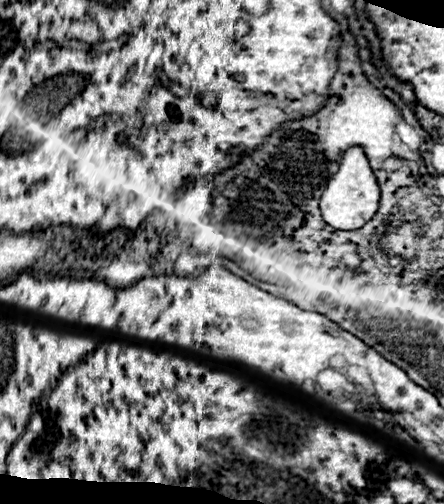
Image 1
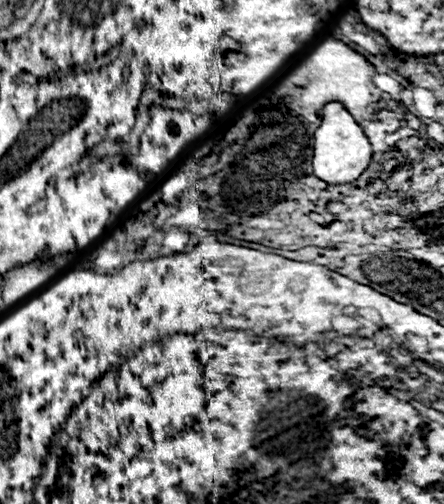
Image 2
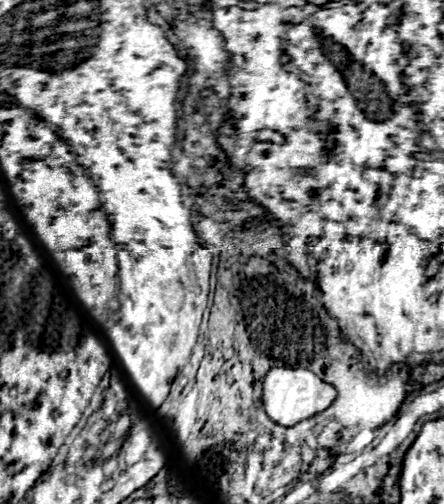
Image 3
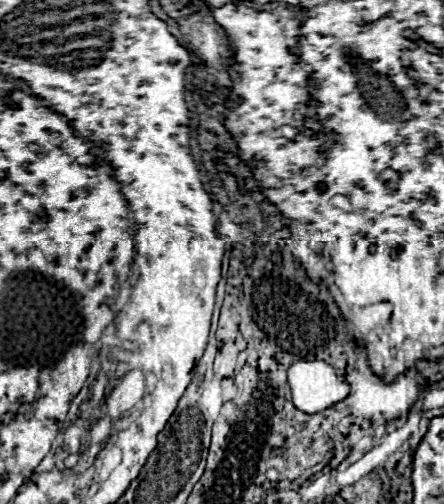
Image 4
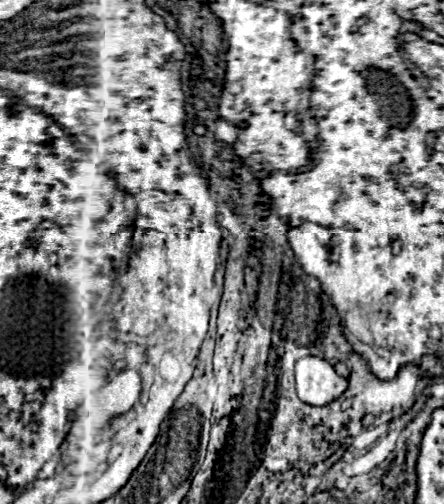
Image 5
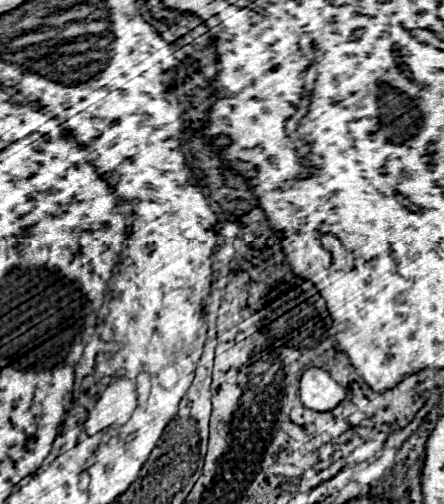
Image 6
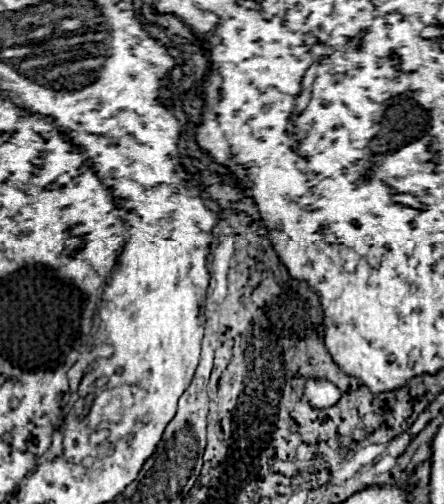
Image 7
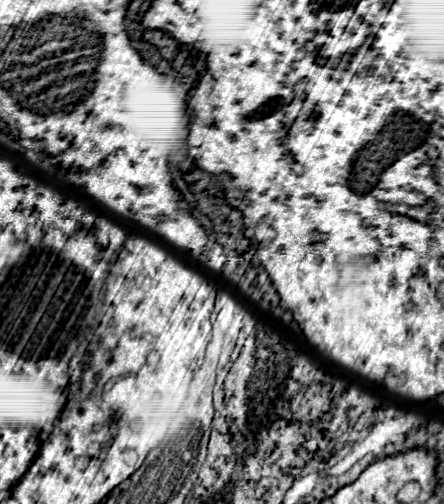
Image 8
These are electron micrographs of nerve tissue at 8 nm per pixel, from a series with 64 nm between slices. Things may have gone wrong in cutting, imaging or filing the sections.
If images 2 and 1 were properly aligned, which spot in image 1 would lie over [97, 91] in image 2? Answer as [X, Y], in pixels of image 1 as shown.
[108, 68]

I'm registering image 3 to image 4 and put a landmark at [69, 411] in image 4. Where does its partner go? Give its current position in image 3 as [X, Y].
[90, 398]

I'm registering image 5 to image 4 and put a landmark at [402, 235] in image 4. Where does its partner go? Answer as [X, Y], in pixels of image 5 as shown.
[402, 227]

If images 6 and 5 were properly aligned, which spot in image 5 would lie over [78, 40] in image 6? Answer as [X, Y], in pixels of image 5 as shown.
[78, 48]

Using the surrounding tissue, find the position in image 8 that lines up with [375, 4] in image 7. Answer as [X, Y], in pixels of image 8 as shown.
[370, 14]

